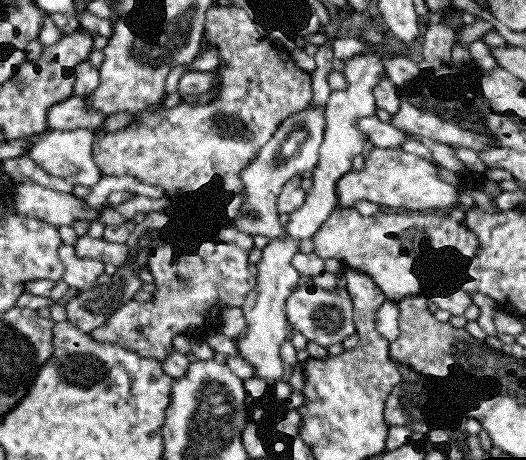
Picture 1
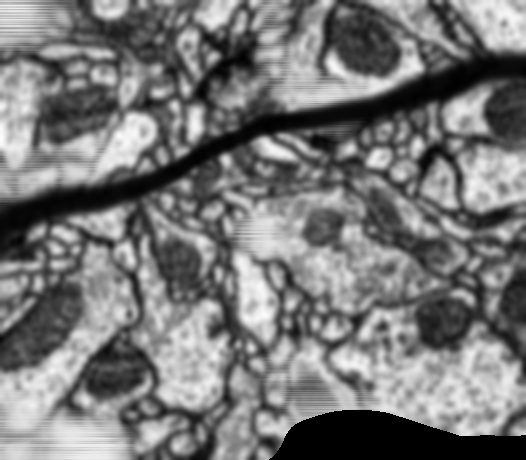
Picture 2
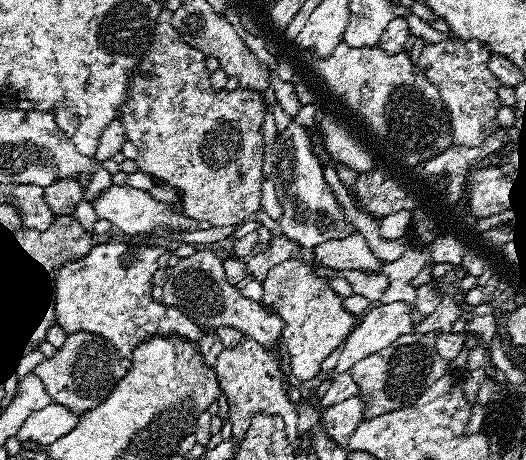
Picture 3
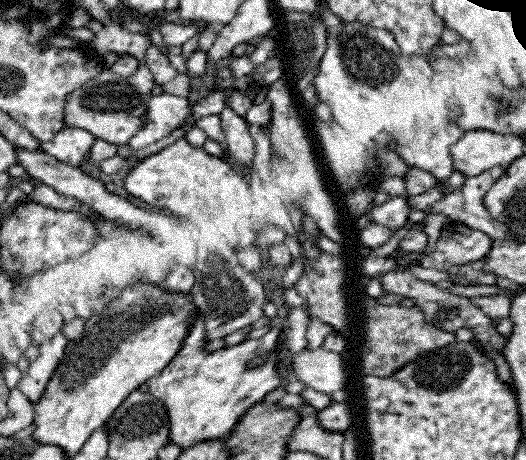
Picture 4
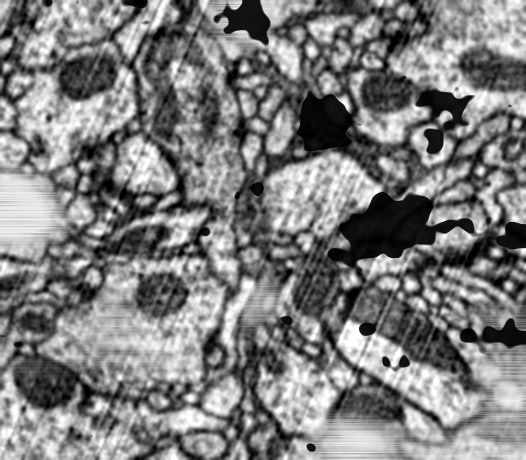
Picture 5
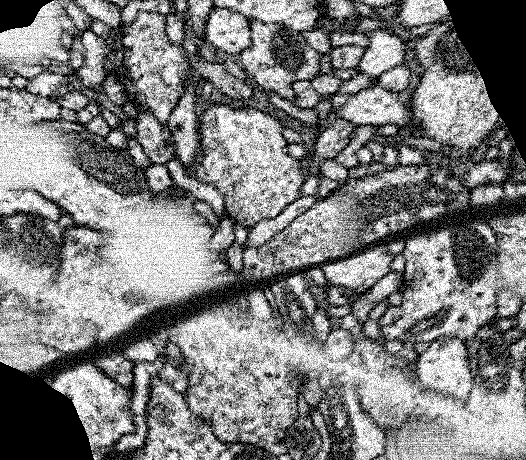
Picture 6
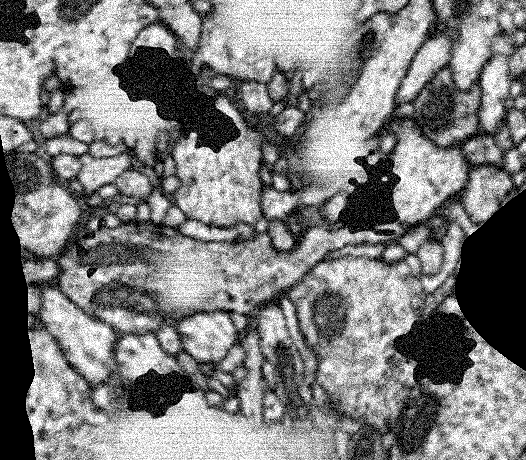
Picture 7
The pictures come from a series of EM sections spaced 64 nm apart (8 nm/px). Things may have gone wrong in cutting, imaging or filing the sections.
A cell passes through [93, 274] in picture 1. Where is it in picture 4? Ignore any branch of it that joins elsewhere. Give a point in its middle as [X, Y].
[462, 247]

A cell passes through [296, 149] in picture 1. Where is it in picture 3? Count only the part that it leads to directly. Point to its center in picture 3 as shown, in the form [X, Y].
[308, 215]

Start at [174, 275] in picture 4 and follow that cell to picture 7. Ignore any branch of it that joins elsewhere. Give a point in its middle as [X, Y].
[290, 121]

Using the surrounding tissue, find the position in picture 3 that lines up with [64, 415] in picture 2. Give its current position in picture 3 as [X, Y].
[56, 426]

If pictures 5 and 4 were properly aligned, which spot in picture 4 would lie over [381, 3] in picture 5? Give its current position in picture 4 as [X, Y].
[111, 11]

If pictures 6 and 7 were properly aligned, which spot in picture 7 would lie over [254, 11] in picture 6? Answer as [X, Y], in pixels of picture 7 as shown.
[122, 44]

